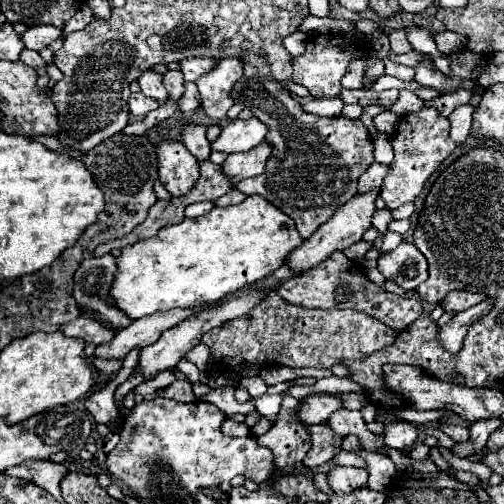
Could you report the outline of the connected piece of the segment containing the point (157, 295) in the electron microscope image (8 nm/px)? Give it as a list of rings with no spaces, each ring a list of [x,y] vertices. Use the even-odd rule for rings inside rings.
[[[248,196],[236,206],[214,208],[200,218],[184,218],[180,224],[162,228],[154,238],[138,240],[136,244],[122,248],[120,258],[116,258],[116,274],[110,286],[110,298],[130,320],[138,320],[156,312],[168,312],[172,308],[204,306],[256,280],[266,278],[276,268],[280,268],[284,258],[300,244],[302,236],[284,212],[280,212],[264,198]]]

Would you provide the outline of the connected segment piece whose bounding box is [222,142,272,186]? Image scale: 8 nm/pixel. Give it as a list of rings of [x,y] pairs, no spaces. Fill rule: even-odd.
[[[266,142],[254,146],[248,152],[228,154],[226,162],[222,164],[222,172],[232,182],[232,186],[236,186],[244,178],[262,174],[264,166],[266,166],[266,160],[268,160],[270,154],[272,154],[272,150],[270,150],[270,146],[266,146]]]

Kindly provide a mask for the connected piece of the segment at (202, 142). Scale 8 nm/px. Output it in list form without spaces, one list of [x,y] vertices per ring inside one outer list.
[[[184,122],[180,124],[180,136],[182,136],[182,144],[196,156],[198,162],[210,158],[210,142],[206,138],[206,126]]]

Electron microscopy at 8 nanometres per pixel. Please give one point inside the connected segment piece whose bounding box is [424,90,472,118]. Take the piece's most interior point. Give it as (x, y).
(446, 103)

